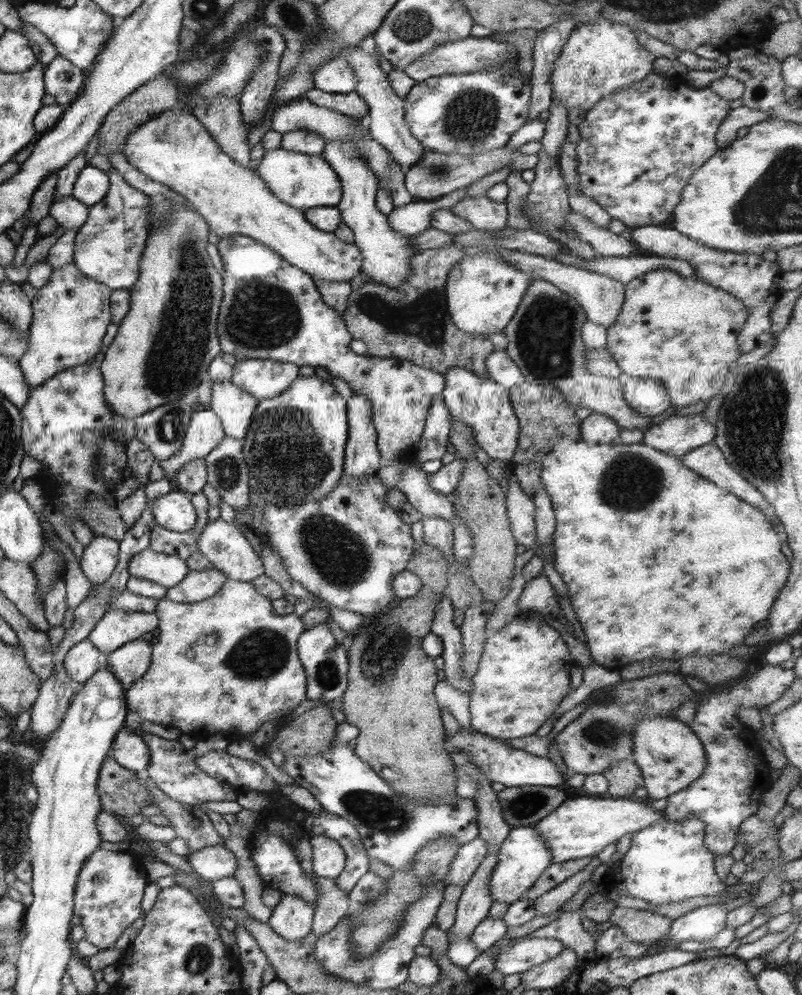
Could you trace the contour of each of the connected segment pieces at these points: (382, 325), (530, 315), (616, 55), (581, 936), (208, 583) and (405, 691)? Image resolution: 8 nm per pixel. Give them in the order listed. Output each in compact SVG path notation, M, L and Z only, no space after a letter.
M455 244L426 249L419 251L419 254L411 255L409 260L411 270L407 272L407 278L401 286L385 288L383 284L363 282L357 290L351 291L347 296L344 304L345 312L341 315L349 335L355 340L362 340L365 343L366 352L371 357L403 359L439 374L443 374L449 367L456 366L467 369L481 378L488 378L484 358L493 350L493 345L483 335L467 334L458 330L450 320L446 307L447 274L457 262L461 261L464 254L461 247Z
M533 279L525 288L517 310L509 318L503 334L507 339L504 350L524 376L524 382L557 389L563 400L574 408L589 408L602 414L620 429L648 429L650 417L633 412L625 399L621 379L592 375L586 368L586 348L580 334L586 322L581 306L567 294L541 279Z
M606 18L580 24L569 33L559 57L553 62L551 103L563 103L567 111L575 106L587 110L602 96L653 73L651 63L655 58L651 52L639 47L635 35L622 24L615 24Z
M563 911L559 919L551 921L527 934L528 938L554 938L565 948L570 948L579 962L598 960L595 955L595 940L581 927L581 911Z
M213 567L187 571L175 586L166 590L166 598L183 604L201 602L212 598L225 581L225 575Z
M421 544L412 553L408 571L414 572L422 582L422 587L415 596L396 599L395 608L381 618L377 618L367 632L355 636L346 655L348 667L346 672L347 686L342 694L342 711L344 722L357 728L353 752L361 762L369 766L377 776L397 795L413 801L435 801L435 803L451 803L457 799L455 794L455 766L444 750L445 737L441 723L439 706L434 697L433 686L437 678L437 670L433 658L428 657L421 649L421 640L429 634L434 617L435 607L444 598L447 588L448 564L444 554L428 544Z

